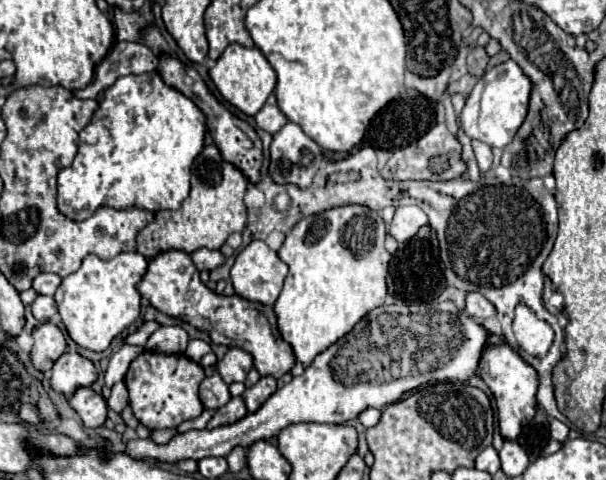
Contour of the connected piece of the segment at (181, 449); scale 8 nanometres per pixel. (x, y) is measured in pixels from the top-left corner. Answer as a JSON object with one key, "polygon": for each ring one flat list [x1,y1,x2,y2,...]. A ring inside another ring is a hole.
{"polygon":[[453,302,379,306,363,316,347,336,317,354,301,376,295,376,271,394,259,410,213,430,189,430,177,434,167,444,157,444,151,438,129,440,125,442,123,452,135,460,175,464,207,456,229,456,237,446,249,448,257,440,271,440,293,422,345,424,365,408,393,404,405,392,429,380,467,380,477,372,479,354,485,342,485,328,457,310]]}

